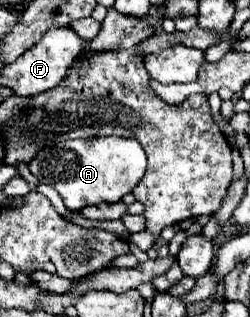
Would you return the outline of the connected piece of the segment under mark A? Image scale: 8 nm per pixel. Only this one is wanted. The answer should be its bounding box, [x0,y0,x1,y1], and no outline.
[29,138,147,210]

